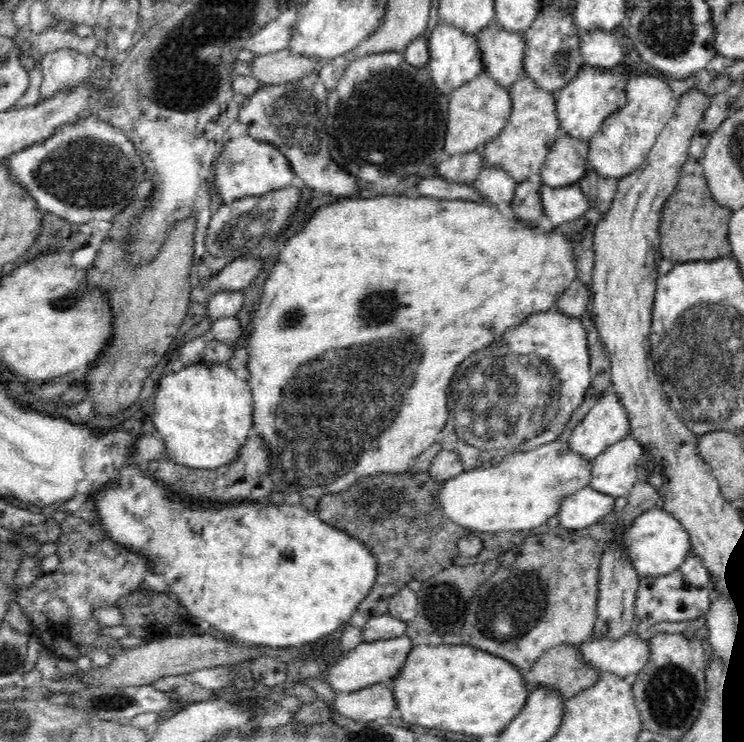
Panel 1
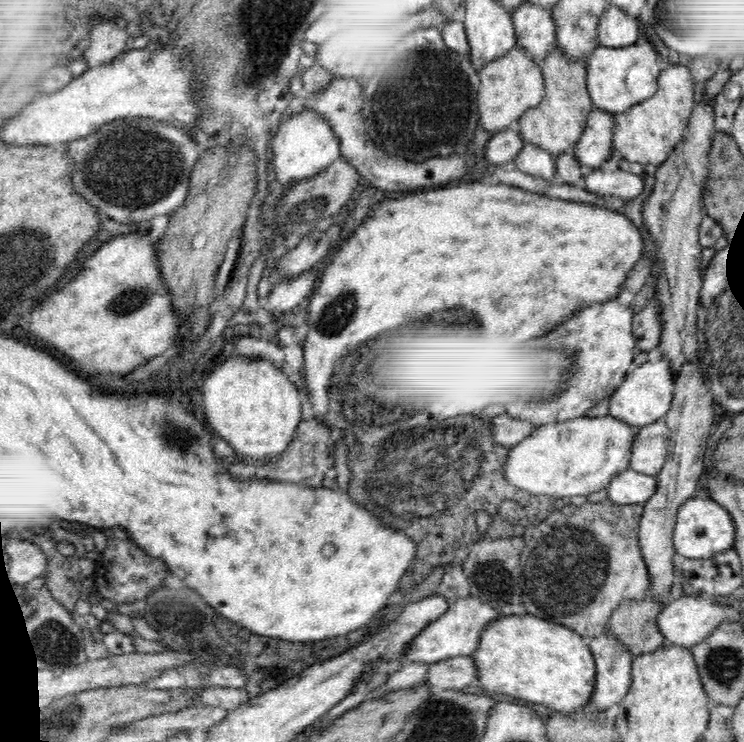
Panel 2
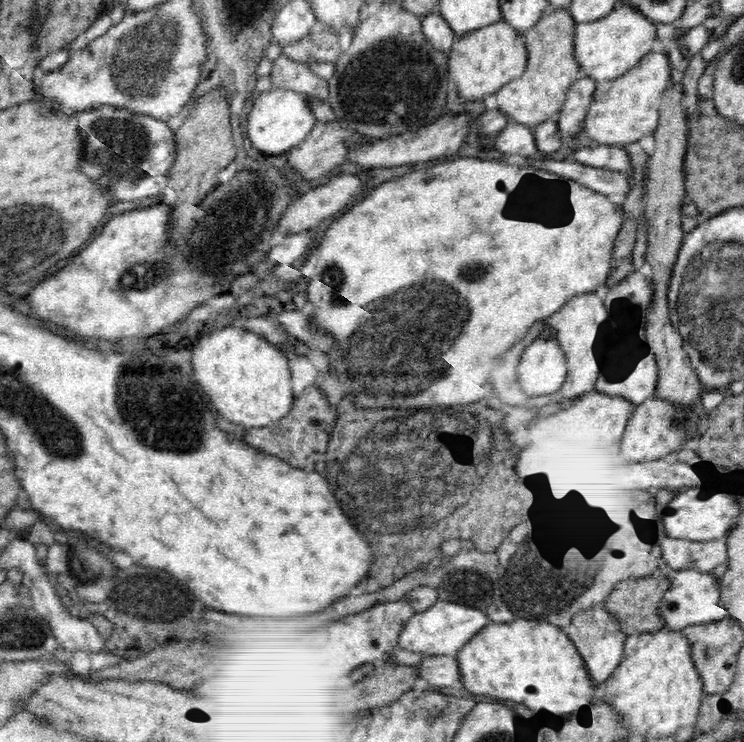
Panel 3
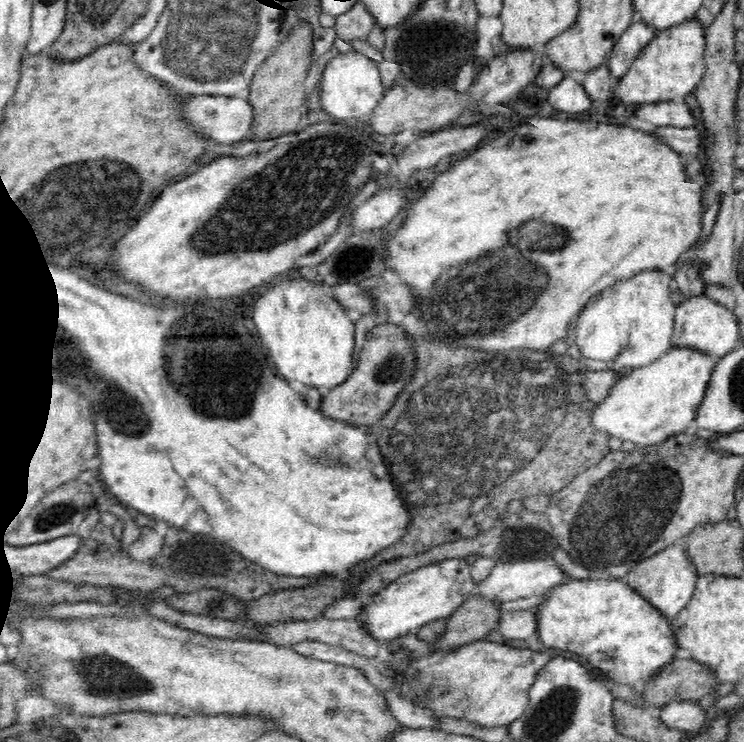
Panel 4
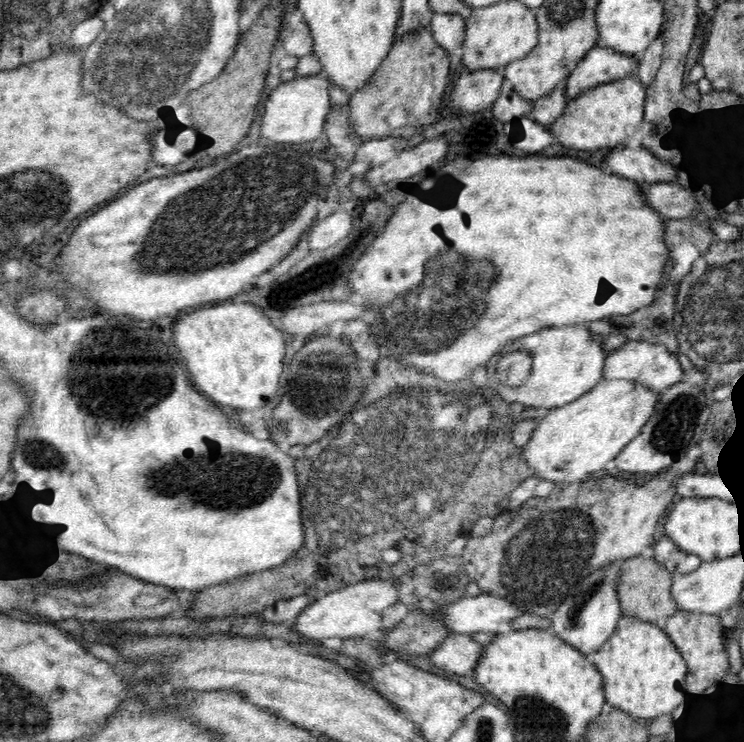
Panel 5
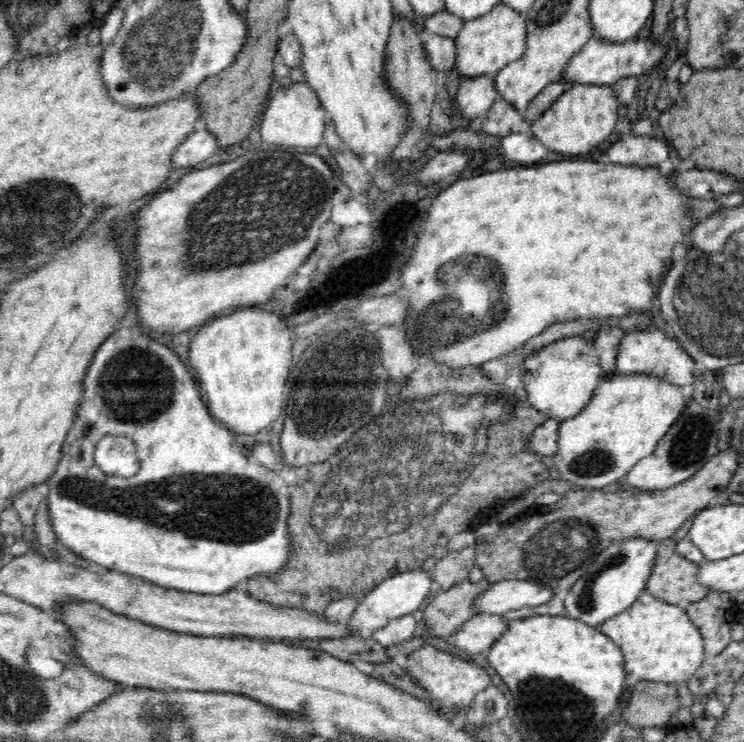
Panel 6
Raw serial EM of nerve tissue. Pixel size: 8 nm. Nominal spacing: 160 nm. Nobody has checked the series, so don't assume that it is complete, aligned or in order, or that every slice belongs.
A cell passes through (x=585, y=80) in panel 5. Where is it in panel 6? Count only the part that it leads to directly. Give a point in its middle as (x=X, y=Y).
(x=597, y=62)

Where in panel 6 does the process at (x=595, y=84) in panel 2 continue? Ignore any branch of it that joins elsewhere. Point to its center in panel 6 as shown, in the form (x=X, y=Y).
(x=620, y=11)

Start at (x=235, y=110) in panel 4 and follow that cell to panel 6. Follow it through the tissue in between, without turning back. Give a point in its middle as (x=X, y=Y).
(x=199, y=147)

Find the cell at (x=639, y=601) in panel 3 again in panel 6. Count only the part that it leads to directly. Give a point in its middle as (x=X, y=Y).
(x=674, y=582)

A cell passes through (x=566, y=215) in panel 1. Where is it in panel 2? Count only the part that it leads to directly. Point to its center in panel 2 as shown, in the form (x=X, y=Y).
(x=621, y=184)

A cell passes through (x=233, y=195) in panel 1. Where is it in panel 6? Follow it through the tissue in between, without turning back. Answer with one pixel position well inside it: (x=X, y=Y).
(x=296, y=120)

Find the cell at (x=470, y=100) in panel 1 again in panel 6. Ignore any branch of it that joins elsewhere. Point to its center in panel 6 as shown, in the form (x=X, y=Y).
(x=486, y=46)

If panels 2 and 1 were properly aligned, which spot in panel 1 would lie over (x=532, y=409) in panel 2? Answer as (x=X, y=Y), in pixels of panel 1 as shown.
(x=497, y=432)

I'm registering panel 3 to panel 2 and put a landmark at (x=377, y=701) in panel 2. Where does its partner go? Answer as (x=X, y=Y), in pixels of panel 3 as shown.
(x=350, y=697)

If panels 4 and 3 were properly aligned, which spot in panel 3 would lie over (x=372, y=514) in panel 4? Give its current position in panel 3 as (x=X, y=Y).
(x=314, y=549)

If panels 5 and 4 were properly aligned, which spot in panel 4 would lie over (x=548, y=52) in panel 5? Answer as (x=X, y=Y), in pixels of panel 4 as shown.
(x=598, y=15)

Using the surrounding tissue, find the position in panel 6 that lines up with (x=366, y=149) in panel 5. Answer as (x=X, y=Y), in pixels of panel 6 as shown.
(x=360, y=166)

